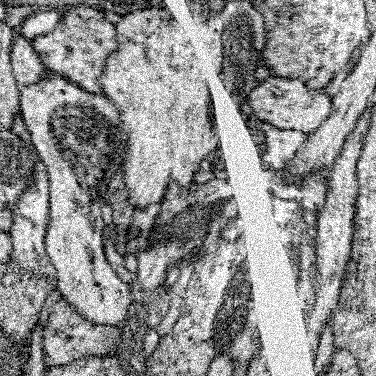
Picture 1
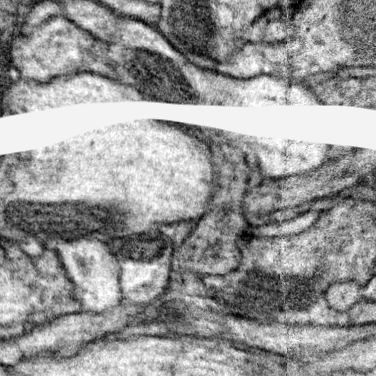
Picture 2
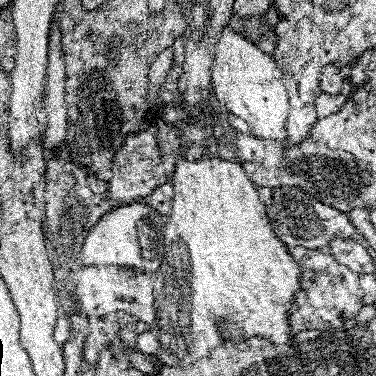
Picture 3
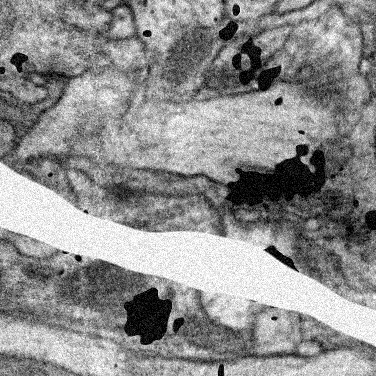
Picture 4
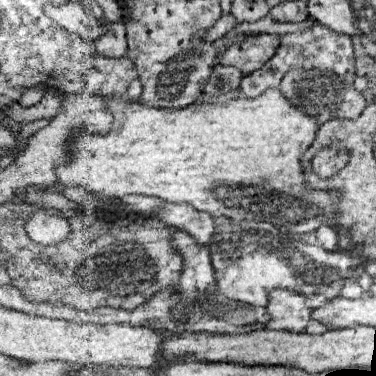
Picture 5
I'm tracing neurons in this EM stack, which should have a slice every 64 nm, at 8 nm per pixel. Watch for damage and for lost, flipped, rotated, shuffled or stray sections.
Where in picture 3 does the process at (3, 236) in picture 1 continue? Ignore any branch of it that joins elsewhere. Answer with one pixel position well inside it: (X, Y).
(331, 81)

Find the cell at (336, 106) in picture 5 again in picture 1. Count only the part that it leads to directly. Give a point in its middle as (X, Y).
(72, 52)

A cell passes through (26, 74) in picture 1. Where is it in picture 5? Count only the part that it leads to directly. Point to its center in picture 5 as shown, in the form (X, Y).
(254, 53)

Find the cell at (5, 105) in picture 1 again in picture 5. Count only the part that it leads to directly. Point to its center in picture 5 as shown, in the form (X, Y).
(225, 24)

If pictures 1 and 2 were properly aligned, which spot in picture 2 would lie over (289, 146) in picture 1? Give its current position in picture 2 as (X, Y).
(141, 279)

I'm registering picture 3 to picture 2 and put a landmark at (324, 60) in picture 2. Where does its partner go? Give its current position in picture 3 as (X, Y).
(292, 35)

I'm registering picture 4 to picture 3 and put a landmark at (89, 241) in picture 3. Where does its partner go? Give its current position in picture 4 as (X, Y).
(224, 321)

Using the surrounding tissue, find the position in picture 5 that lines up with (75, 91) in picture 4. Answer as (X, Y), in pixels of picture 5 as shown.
(68, 111)

